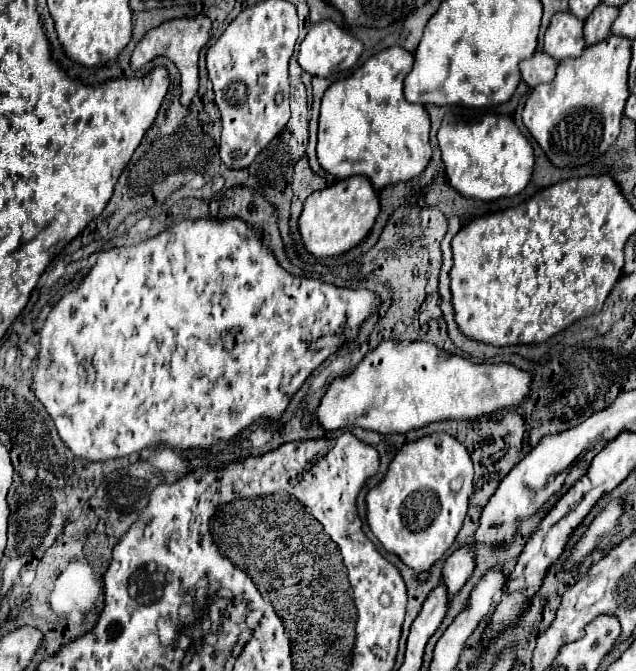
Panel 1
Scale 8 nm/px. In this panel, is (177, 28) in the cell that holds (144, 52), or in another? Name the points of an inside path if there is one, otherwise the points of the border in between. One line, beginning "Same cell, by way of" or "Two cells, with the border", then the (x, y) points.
Same cell, by way of (156, 33)

